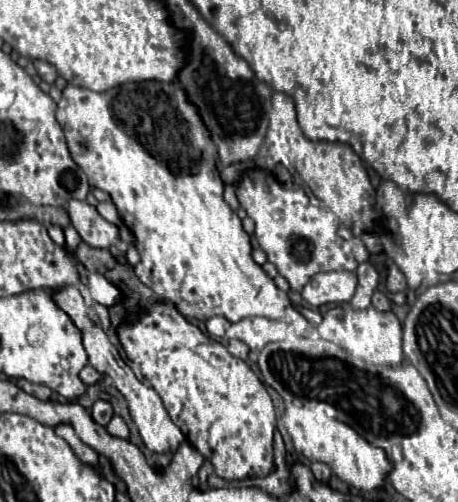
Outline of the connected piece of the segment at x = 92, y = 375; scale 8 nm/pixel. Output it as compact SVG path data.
M87 365L81 370L80 378L87 386L89 386L98 383L102 379L102 375L91 365Z

